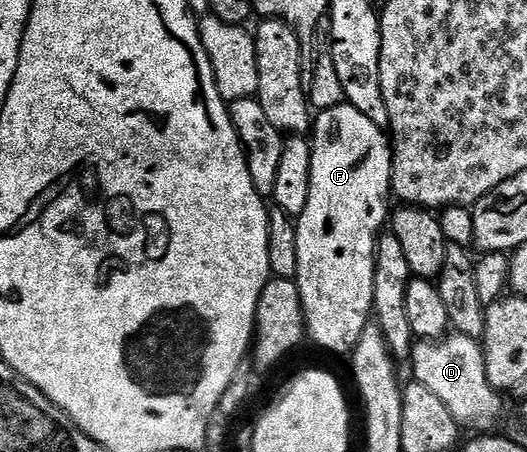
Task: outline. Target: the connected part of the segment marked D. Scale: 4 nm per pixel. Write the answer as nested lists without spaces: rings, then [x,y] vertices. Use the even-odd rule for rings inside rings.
[[[450,332],[437,340],[418,340],[410,351],[408,362],[409,365],[414,365],[413,381],[424,384],[424,388],[431,390],[446,405],[448,412],[452,412],[459,427],[466,429],[467,426],[470,430],[478,430],[474,432],[493,431],[490,429],[497,424],[498,417],[502,414],[503,395],[488,384],[488,376],[484,372],[482,347],[477,339]]]

